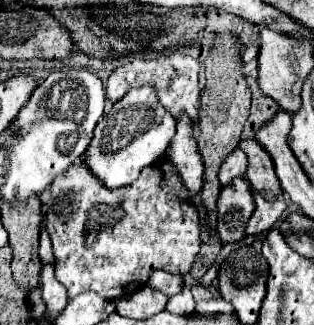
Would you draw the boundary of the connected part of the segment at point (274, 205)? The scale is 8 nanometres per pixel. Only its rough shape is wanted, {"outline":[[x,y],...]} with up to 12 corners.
{"outline":[[254,194],[254,214],[246,234],[274,228],[286,212],[284,196],[266,200]]}

